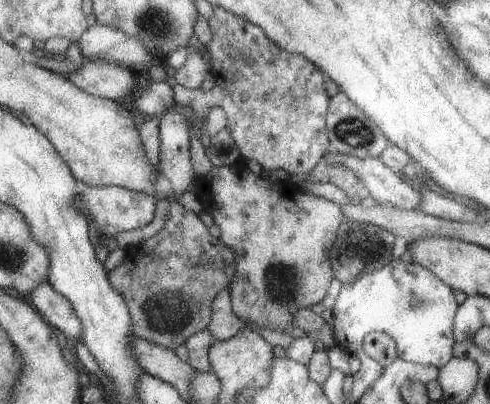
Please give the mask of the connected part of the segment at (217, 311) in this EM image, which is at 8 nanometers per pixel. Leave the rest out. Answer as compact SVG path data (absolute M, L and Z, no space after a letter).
M229 288L221 289L212 302L211 320L208 329L215 341L224 341L235 336L243 327L253 326L241 320L232 309Z

